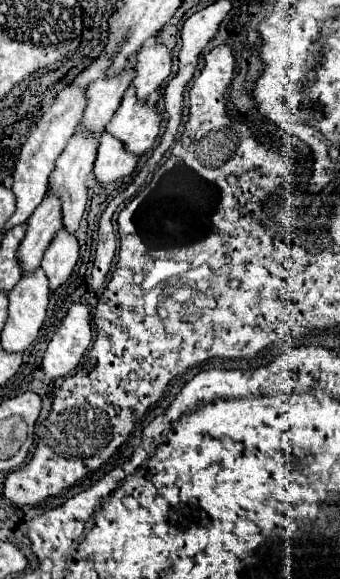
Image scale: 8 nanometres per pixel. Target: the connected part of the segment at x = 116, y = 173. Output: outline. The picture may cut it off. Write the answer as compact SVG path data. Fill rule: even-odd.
M104 132L94 162L94 174L98 182L110 184L122 180L124 176L130 176L138 160L140 156L134 156L134 152L126 152L126 148L122 148L122 142L116 136Z

